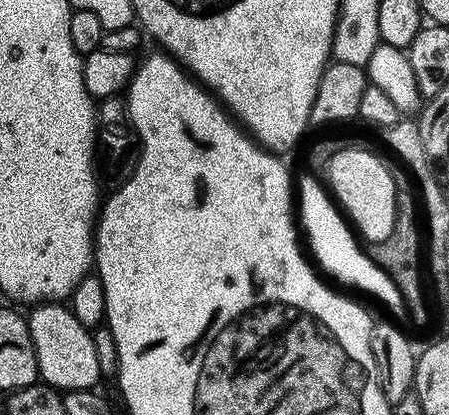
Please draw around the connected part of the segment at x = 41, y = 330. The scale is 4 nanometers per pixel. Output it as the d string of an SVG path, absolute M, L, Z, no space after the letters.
M40 303L30 310L27 326L31 329L40 378L52 389L95 389L101 370L92 330L86 329L63 303Z

